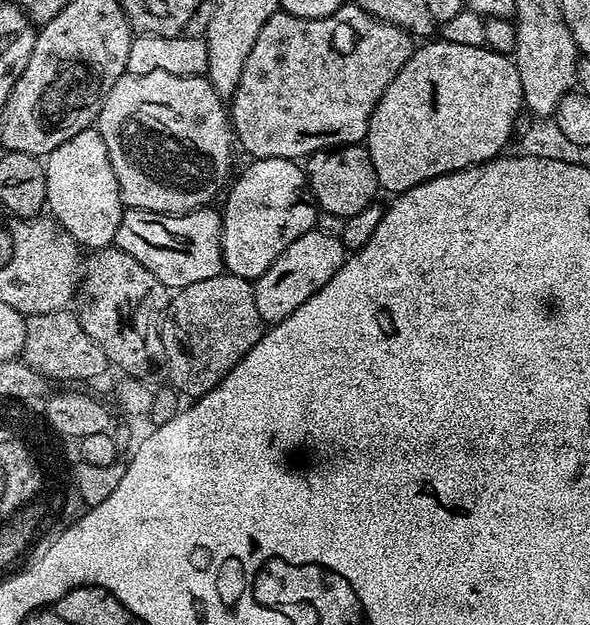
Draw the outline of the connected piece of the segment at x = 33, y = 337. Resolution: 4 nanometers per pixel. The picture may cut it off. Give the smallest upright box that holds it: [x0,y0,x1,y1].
[23,310,110,381]

